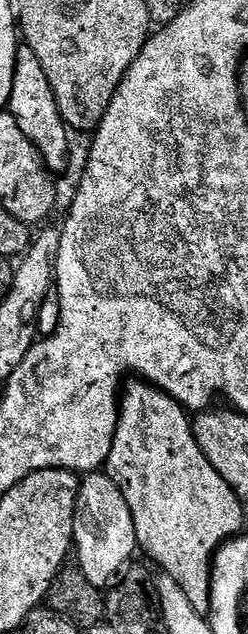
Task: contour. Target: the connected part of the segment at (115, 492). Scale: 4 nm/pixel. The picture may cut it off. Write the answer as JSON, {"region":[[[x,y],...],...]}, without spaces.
{"region":[[[107,472],[89,473],[81,480],[72,540],[74,557],[80,560],[80,572],[97,587],[111,586],[129,568],[133,560],[131,557],[137,556],[134,515],[130,515],[130,507],[126,507],[126,495],[122,495],[122,491]]]}

